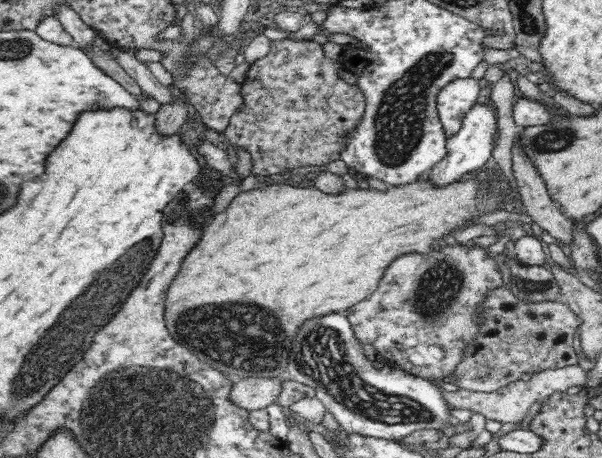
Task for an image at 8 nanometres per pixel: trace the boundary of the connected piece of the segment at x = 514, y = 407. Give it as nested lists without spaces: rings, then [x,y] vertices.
[[[572,365],[558,370],[544,370],[531,374],[530,380],[517,380],[511,382],[504,388],[496,392],[474,392],[467,389],[456,390],[456,392],[444,392],[442,397],[444,401],[454,410],[470,410],[472,413],[481,414],[487,419],[496,420],[496,422],[522,422],[528,414],[528,410],[533,408],[534,404],[542,404],[551,395],[558,392],[567,392],[571,386],[583,386],[586,382],[586,373],[580,366]]]

